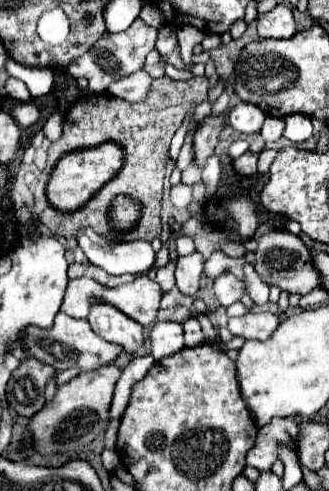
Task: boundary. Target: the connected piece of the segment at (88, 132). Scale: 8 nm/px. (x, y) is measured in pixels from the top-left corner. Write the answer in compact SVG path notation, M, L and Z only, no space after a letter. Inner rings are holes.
M160 77L160 79L154 79L148 99L144 99L142 103L128 103L124 99L106 97L106 95L104 97L90 95L90 97L82 99L84 103L76 103L76 107L68 113L68 119L64 123L62 139L58 143L52 143L48 149L48 165L42 171L40 181L34 189L34 211L38 213L40 221L56 237L64 237L64 239L76 239L78 229L82 229L82 227L92 227L100 235L106 235L106 239L112 239L112 237L116 237L116 233L112 231L112 227L106 219L106 211L110 209L110 203L116 195L128 195L142 205L142 213L140 213L136 229L122 235L122 239L152 241L154 237L158 237L162 231L160 229L160 199L162 199L164 165L168 163L170 139L176 133L176 129L180 127L182 119L186 117L190 105L202 103L206 99L206 93L208 93L208 79L206 77L194 77L190 81L174 81L170 77ZM110 141L120 143L120 147L126 153L124 165L118 171L118 175L112 181L108 181L108 185L104 185L100 189L100 193L94 195L94 199L90 199L84 207L80 207L74 213L62 213L62 211L48 207L44 187L50 179L54 161L58 161L64 151L76 151L76 149L89 148Z

